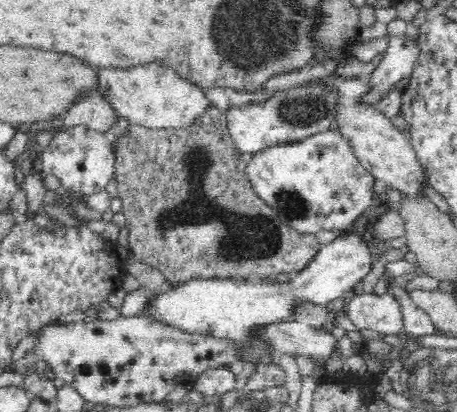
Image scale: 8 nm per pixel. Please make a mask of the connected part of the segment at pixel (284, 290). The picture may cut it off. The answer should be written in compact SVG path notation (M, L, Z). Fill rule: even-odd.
M344 231L337 234L337 237L328 244L320 244L320 249L313 257L313 262L305 270L295 273L287 278L274 278L263 282L261 279L236 279L236 278L209 278L191 279L188 282L171 285L171 289L155 295L149 303L149 313L153 313L157 320L163 320L173 326L181 327L188 332L195 332L195 334L213 334L214 336L221 336L223 338L233 338L237 340L244 347L243 361L257 363L271 363L271 350L263 347L256 347L250 339L251 328L259 324L271 323L275 320L287 320L290 317L290 309L301 300L315 302L316 304L326 305L329 302L342 296L346 291L352 287L359 286L362 279L368 275L371 270L371 263L373 261L373 253L367 245L367 239L363 233L350 233Z

